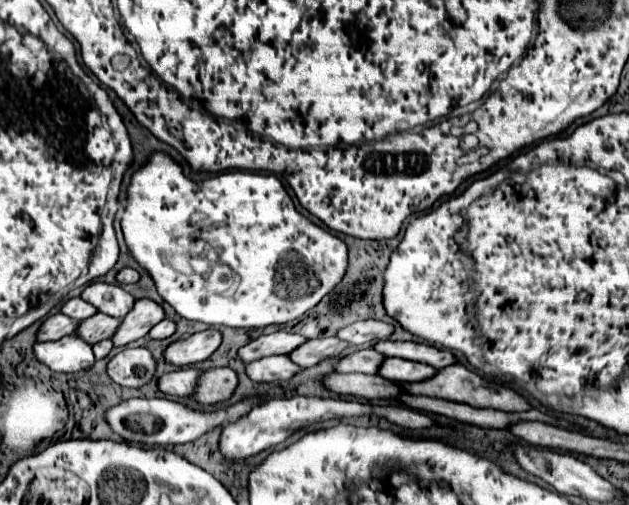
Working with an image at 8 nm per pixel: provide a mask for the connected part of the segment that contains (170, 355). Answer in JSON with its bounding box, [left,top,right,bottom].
[164,329,222,367]

